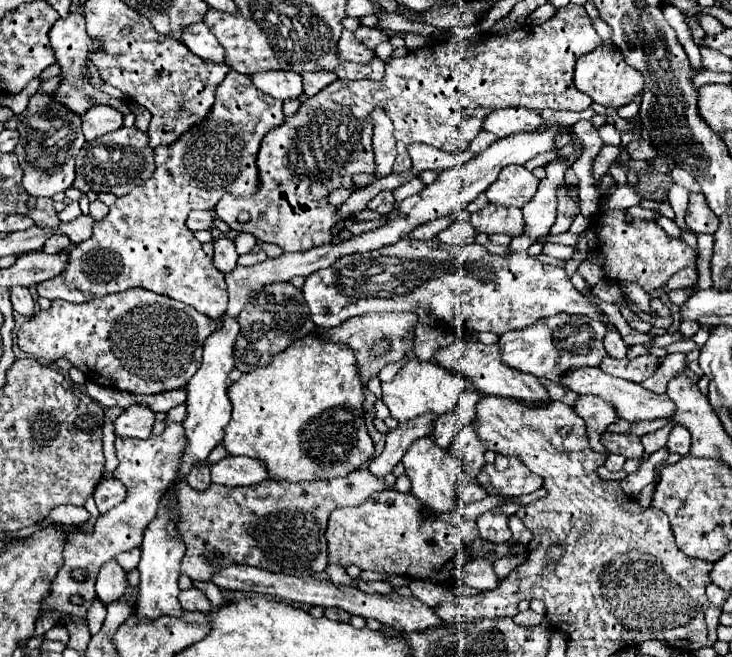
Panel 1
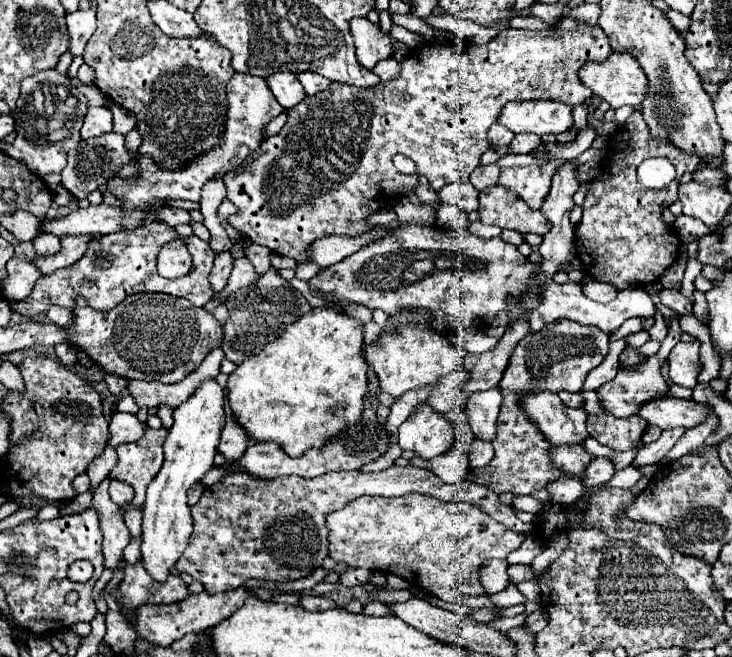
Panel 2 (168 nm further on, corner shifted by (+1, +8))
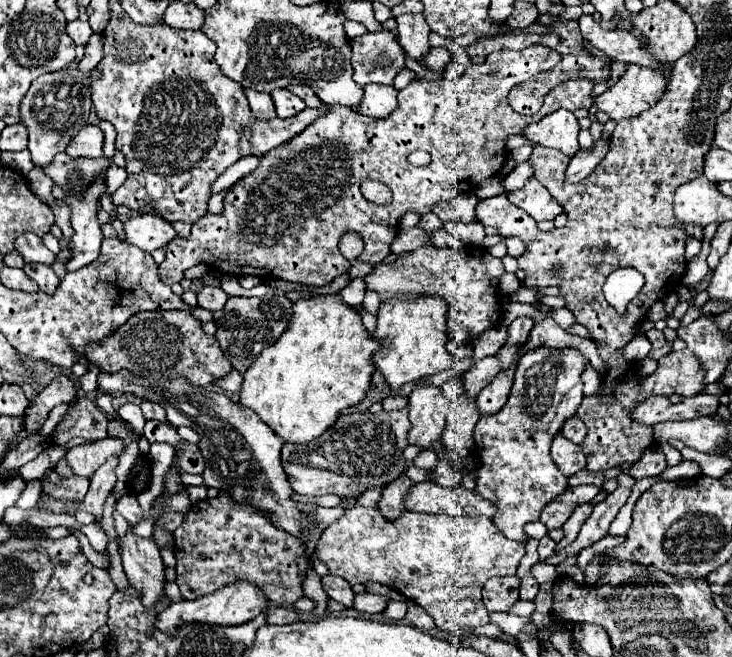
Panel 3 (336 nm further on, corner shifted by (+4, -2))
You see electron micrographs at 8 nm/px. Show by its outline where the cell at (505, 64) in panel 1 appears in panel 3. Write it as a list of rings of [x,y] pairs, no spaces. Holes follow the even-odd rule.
[[[541,44],[529,46],[521,52],[501,50],[495,54],[489,54],[485,64],[473,64],[467,68],[467,72],[457,80],[439,80],[439,82],[425,82],[425,80],[413,80],[407,88],[399,92],[399,104],[395,112],[383,120],[367,118],[355,112],[353,108],[345,106],[331,106],[331,114],[325,114],[319,118],[319,122],[313,122],[299,134],[299,138],[293,138],[287,142],[287,146],[279,146],[279,150],[271,150],[271,154],[265,154],[257,166],[255,172],[251,172],[247,178],[239,180],[233,190],[225,196],[225,206],[221,214],[207,212],[203,218],[199,218],[189,238],[175,236],[167,244],[167,254],[163,264],[159,266],[159,278],[167,282],[169,286],[175,282],[181,282],[185,278],[185,270],[197,264],[209,264],[213,270],[219,270],[229,276],[271,276],[281,278],[287,282],[307,284],[313,288],[329,284],[335,276],[347,272],[351,268],[351,262],[339,252],[339,240],[347,230],[357,232],[363,238],[363,252],[357,260],[377,264],[385,256],[391,254],[389,246],[393,238],[399,234],[399,218],[407,210],[415,210],[417,214],[431,212],[437,202],[451,200],[455,194],[463,190],[477,188],[483,180],[497,176],[497,172],[505,164],[505,142],[509,136],[523,136],[523,128],[539,122],[543,116],[565,108],[565,110],[577,110],[577,108],[591,108],[591,82],[575,80],[575,82],[563,82],[557,88],[549,90],[545,94],[545,102],[541,110],[533,116],[521,116],[517,114],[509,102],[507,94],[513,86],[533,78],[539,72],[545,72],[553,68],[561,60],[561,54],[555,50],[549,50]],[[413,150],[425,150],[431,154],[431,162],[423,168],[411,166],[407,162],[409,152]],[[363,180],[379,180],[387,184],[393,192],[393,202],[387,206],[375,206],[369,200],[363,198],[359,186]]]

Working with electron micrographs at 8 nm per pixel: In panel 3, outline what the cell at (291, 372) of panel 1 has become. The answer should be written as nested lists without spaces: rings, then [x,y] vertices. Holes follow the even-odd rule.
[[[339,294],[317,296],[309,300],[301,298],[293,304],[293,316],[281,338],[273,346],[265,348],[255,364],[245,372],[239,402],[255,410],[259,418],[285,442],[307,444],[335,424],[335,418],[339,418],[341,410],[355,406],[365,396],[375,370],[373,352],[377,352],[381,346],[383,344],[379,338],[373,338],[363,326],[359,312],[345,304]]]

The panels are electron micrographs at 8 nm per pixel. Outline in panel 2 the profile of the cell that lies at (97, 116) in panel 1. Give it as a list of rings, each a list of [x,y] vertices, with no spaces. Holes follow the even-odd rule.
[[[102,106],[102,108],[88,108],[84,126],[82,126],[82,138],[92,138],[100,136],[112,130],[112,112]]]

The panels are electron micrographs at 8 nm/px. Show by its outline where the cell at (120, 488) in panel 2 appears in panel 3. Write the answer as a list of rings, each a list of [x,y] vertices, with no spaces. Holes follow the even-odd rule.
[[[125,494],[125,496],[121,496],[121,498],[117,500],[117,504],[115,504],[115,510],[117,510],[131,526],[135,526],[135,524],[139,524],[139,522],[143,520],[143,512],[141,512],[141,508],[139,508],[139,502],[137,502],[135,494]]]

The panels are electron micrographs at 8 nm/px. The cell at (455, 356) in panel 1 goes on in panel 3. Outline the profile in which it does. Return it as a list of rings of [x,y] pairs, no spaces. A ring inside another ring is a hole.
[[[563,434],[555,436],[555,442],[551,446],[551,458],[557,464],[557,468],[563,472],[565,478],[575,476],[577,472],[585,470],[585,466],[587,466],[581,446],[563,438]]]

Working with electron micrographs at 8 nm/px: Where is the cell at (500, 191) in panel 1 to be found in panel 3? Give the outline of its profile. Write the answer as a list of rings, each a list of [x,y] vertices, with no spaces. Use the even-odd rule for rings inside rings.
[[[529,178],[521,190],[507,194],[507,198],[535,220],[555,220],[563,212],[551,192],[535,178]]]

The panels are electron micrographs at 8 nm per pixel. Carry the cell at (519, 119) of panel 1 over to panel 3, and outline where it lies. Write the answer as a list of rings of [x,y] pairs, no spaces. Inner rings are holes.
[[[557,110],[545,116],[543,120],[527,126],[527,130],[523,132],[531,142],[539,146],[561,150],[567,156],[573,156],[579,152],[579,142],[577,142],[579,124],[573,112]]]

